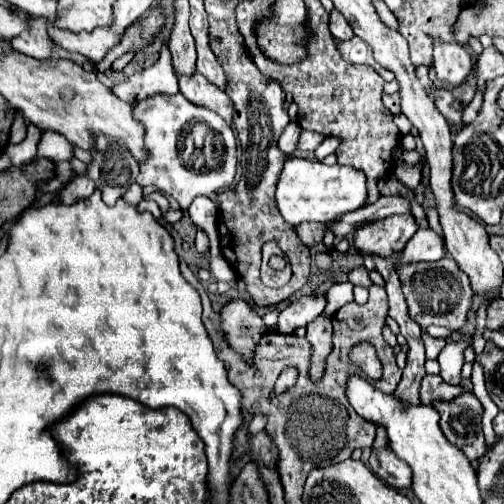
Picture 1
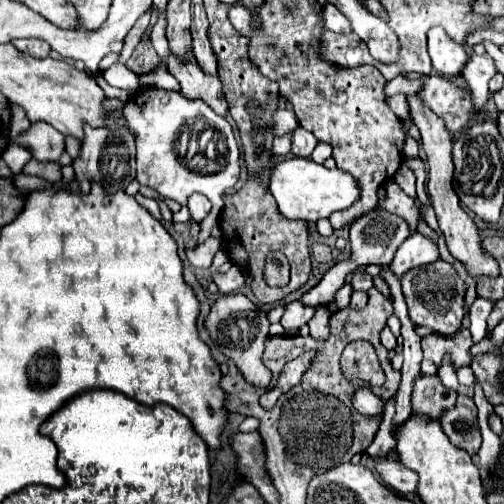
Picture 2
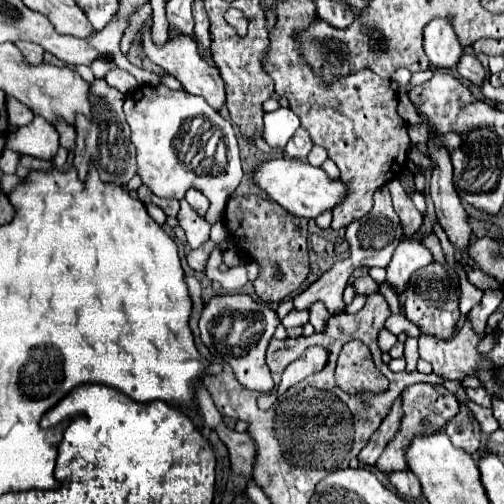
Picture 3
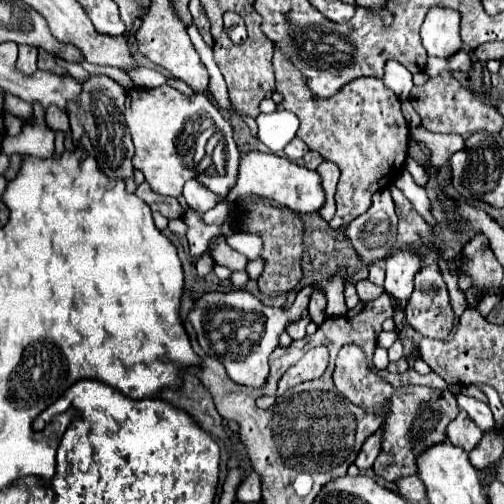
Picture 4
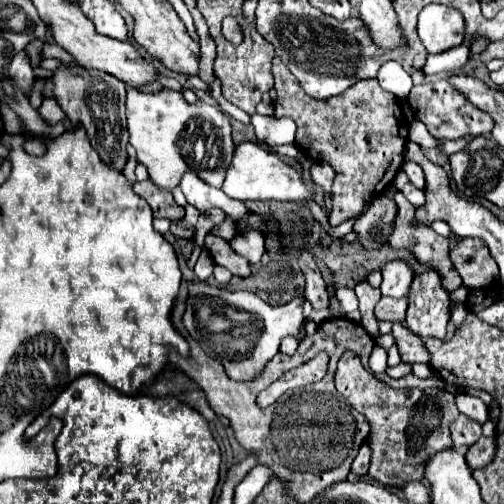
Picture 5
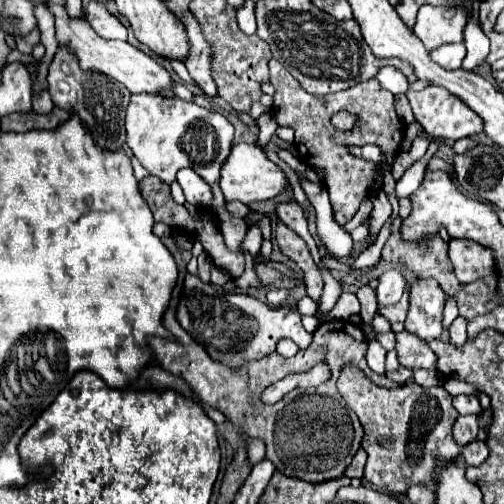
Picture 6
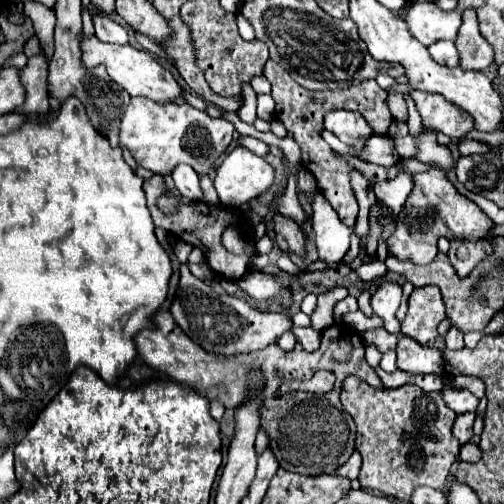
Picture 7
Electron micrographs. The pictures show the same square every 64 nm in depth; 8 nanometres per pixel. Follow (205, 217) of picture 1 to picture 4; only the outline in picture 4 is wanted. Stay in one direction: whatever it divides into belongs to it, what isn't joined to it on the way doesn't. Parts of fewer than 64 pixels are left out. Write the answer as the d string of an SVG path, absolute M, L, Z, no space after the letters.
M188 180L184 184L184 198L186 198L188 206L200 214L208 212L210 208L214 208L218 204L218 198L212 192L208 192L204 186L200 186L200 182L196 182L196 180Z

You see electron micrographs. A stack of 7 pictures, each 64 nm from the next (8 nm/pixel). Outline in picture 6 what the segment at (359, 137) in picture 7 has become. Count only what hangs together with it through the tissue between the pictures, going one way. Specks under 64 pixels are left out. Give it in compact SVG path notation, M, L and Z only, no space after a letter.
M338 112L334 118L332 118L332 124L336 128L342 128L342 130L350 130L354 124L356 124L356 116L348 114L348 112Z

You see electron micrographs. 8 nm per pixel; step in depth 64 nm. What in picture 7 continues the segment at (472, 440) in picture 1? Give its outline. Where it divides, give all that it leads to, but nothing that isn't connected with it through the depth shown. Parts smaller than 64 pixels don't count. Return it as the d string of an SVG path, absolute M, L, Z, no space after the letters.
M468 412L468 414L460 414L460 416L456 418L452 432L454 432L454 436L458 438L460 444L466 444L466 442L472 440L472 436L474 436L474 430L472 430L474 418L476 418L476 414L472 414L472 412Z

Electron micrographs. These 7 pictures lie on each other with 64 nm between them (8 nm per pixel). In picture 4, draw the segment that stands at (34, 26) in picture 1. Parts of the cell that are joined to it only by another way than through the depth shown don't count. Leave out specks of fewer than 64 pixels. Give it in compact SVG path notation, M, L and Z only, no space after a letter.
M20 44L20 56L18 56L18 62L16 62L18 70L32 74L32 72L38 70L36 62L38 62L38 48L28 46L28 44Z

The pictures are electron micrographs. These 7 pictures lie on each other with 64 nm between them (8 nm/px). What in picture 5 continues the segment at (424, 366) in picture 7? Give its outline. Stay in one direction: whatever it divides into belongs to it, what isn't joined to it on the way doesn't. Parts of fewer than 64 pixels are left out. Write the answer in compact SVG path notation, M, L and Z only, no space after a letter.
M394 322L392 334L396 338L398 348L400 348L402 362L408 362L408 364L416 364L416 362L428 364L430 362L430 358L428 358L430 354L426 352L422 340L416 334L412 334L406 326L402 326L400 322Z

